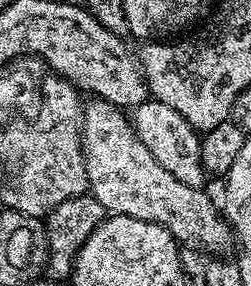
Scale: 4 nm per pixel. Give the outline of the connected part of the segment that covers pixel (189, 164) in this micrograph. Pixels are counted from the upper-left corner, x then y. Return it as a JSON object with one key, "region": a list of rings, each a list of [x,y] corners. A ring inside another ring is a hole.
{"region":[[[148,99],[140,105],[133,106],[132,124],[138,141],[144,143],[144,147],[148,147],[148,151],[152,151],[152,159],[156,159],[156,163],[160,163],[160,167],[164,167],[164,171],[172,171],[172,175],[176,175],[176,179],[180,179],[180,183],[188,183],[188,187],[193,189],[202,189],[205,186],[208,174],[202,165],[202,137],[199,130],[194,129],[192,123],[188,123],[188,119],[184,119],[184,115],[180,115],[180,111],[172,111],[172,107],[168,107],[168,103]]]}

